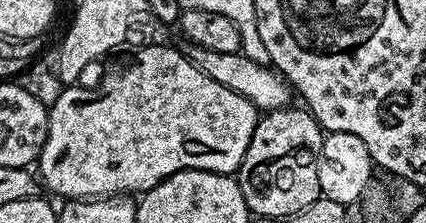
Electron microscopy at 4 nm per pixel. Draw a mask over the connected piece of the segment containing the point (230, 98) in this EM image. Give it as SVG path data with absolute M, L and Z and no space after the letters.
M144 44L134 51L135 54L124 66L115 66L103 78L100 86L90 90L84 84L68 85L52 106L47 115L47 139L39 153L37 174L42 185L47 186L55 194L60 194L63 200L86 200L88 198L110 198L112 196L138 195L154 188L158 182L164 182L169 176L173 176L182 170L208 170L214 174L234 175L240 164L245 160L245 152L249 148L249 140L253 140L253 132L257 128L261 117L260 111L254 104L245 100L233 88L225 88L225 84L217 84L217 80L205 76L194 64L183 55L182 49L174 50L171 46L155 46L156 44Z

